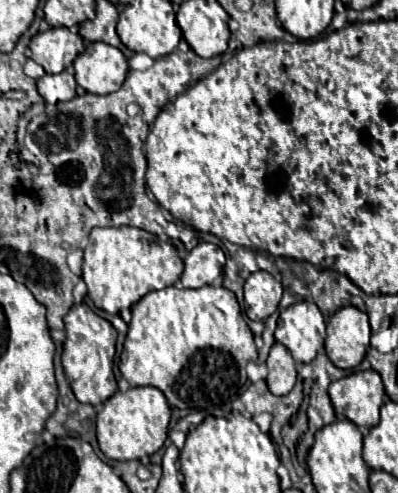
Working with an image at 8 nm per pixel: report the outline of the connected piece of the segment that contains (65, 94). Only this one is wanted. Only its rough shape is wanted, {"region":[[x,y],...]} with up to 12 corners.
{"region":[[69,71],[37,79],[47,103],[69,101],[77,95]]}

